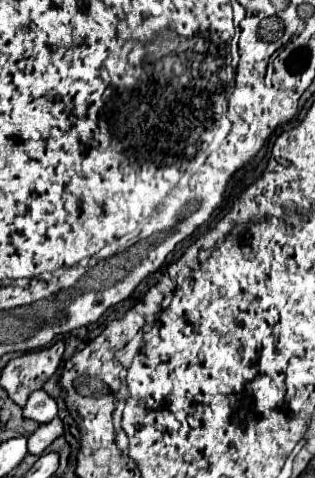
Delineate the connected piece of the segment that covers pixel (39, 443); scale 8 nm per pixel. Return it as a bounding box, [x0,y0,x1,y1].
[29,418,63,454]

